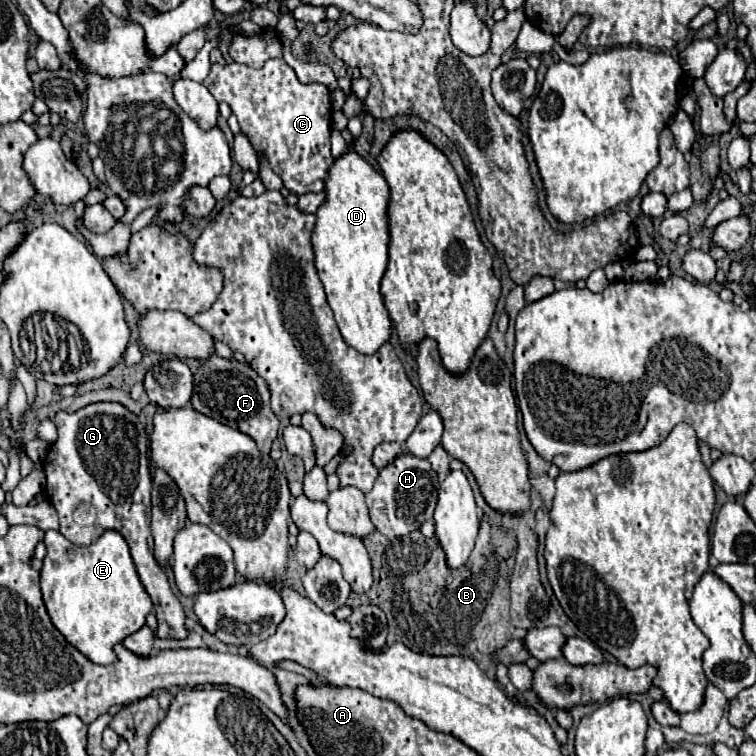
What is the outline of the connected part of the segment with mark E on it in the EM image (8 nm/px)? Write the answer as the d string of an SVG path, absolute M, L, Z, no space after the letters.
M108 530L90 546L76 546L60 532L46 532L44 544L48 550L40 572L44 604L52 624L64 634L64 638L86 658L104 666L114 662L116 656L112 648L126 636L128 638L122 642L124 648L136 656L152 656L154 634L144 624L154 604L138 578L124 536L116 530Z

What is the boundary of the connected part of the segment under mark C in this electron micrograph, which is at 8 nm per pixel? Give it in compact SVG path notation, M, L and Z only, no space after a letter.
M282 58L268 60L262 68L214 62L204 86L216 100L228 102L256 156L270 164L290 192L302 196L324 190L324 172L334 160L330 154L332 102L328 86L302 84Z

